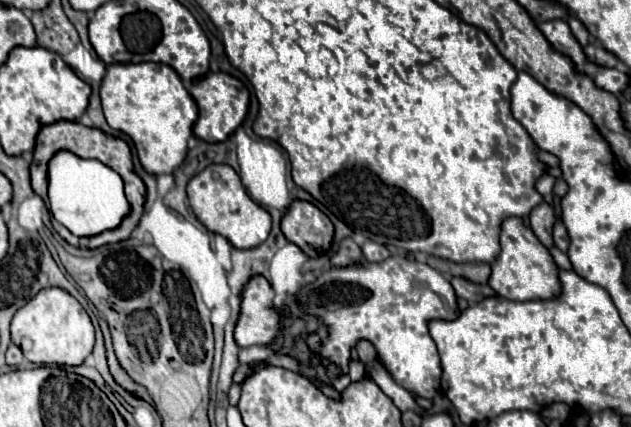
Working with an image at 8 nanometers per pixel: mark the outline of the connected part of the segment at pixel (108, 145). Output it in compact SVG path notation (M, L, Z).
M60 120L60 122L54 122L54 124L48 124L44 126L40 132L38 132L38 138L36 138L36 148L34 148L34 164L30 168L30 174L32 174L32 188L38 196L42 196L46 200L48 196L48 164L50 160L54 158L54 154L62 152L62 150L68 150L80 158L94 158L94 160L100 160L102 164L110 166L112 170L116 170L122 180L124 180L124 190L126 190L126 196L128 196L128 202L132 206L130 214L124 218L124 222L110 230L110 232L102 232L98 236L92 236L88 240L82 240L78 236L74 236L68 228L64 228L62 224L54 222L54 230L74 248L100 248L104 244L116 244L116 242L122 242L122 240L128 240L132 230L138 226L142 214L144 214L144 202L146 202L146 186L142 182L142 178L134 172L134 164L132 164L132 156L130 156L130 148L128 144L122 140L122 138L114 138L98 128L86 128L84 124L78 124L78 122L66 122L66 120Z

